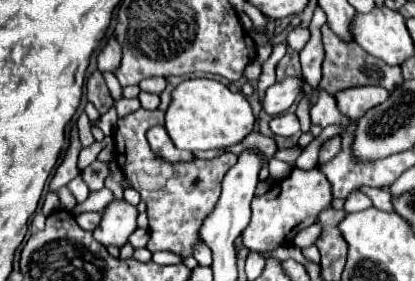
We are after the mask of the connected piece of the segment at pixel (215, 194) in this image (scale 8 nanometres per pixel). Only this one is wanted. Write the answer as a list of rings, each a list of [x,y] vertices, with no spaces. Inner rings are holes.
[[[139,109],[123,119],[119,119],[117,133],[115,133],[115,161],[121,171],[127,175],[131,185],[141,193],[141,199],[147,203],[147,217],[149,217],[149,241],[147,249],[155,251],[169,251],[179,257],[191,257],[197,243],[201,243],[199,229],[209,213],[215,209],[217,199],[221,195],[221,181],[237,161],[233,153],[221,153],[215,159],[195,159],[195,161],[181,161],[169,163],[157,159],[149,149],[145,133],[153,125],[164,125],[165,112],[155,109]]]

